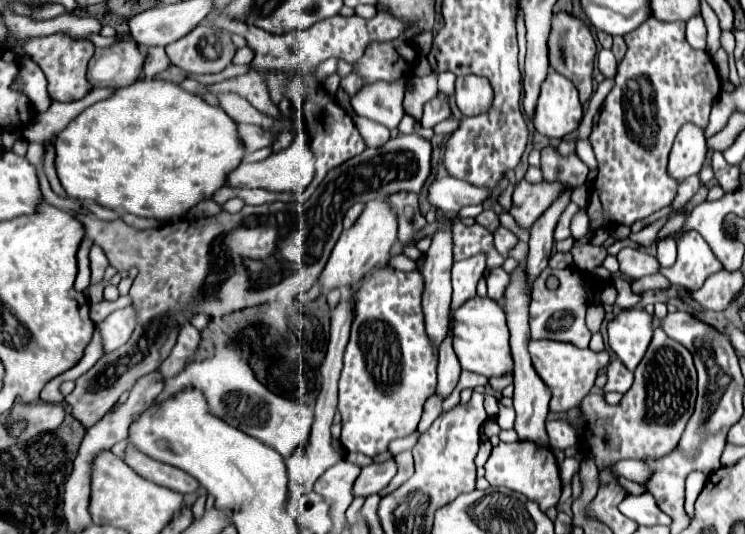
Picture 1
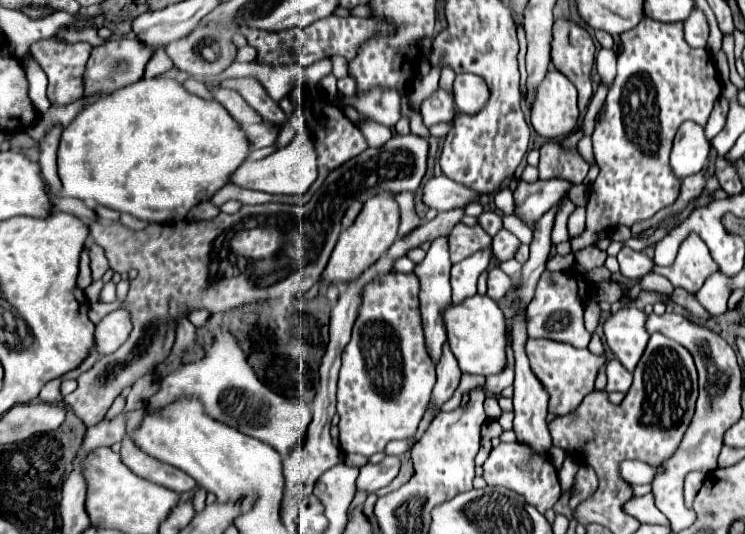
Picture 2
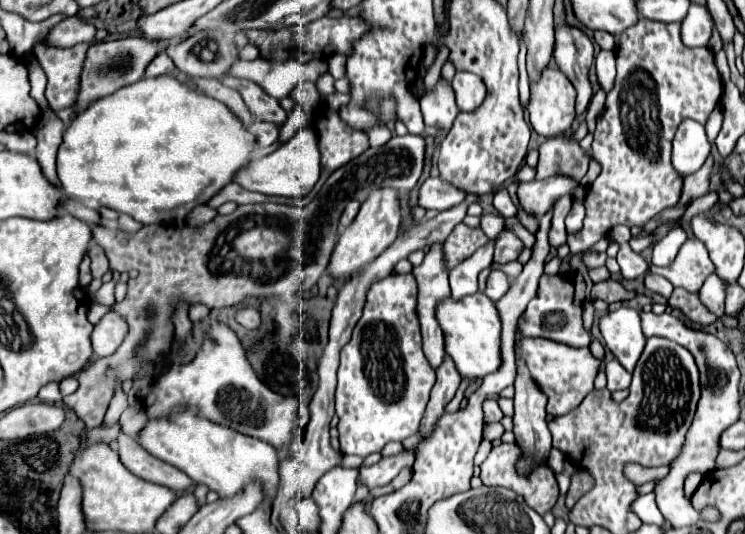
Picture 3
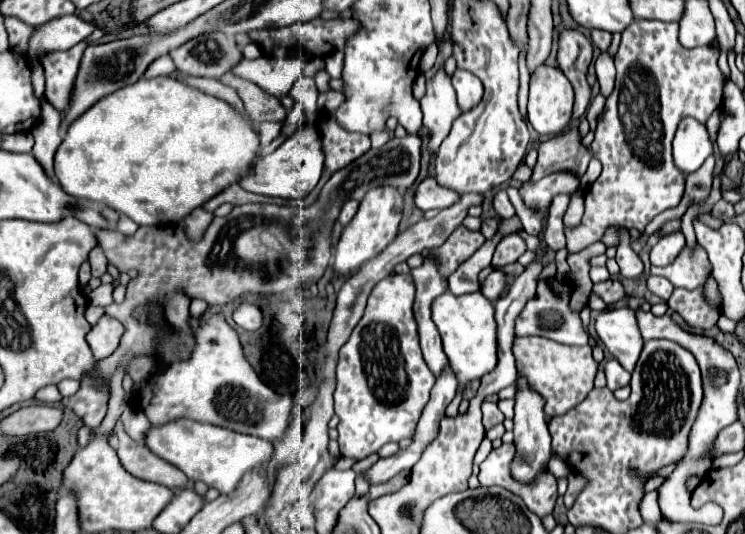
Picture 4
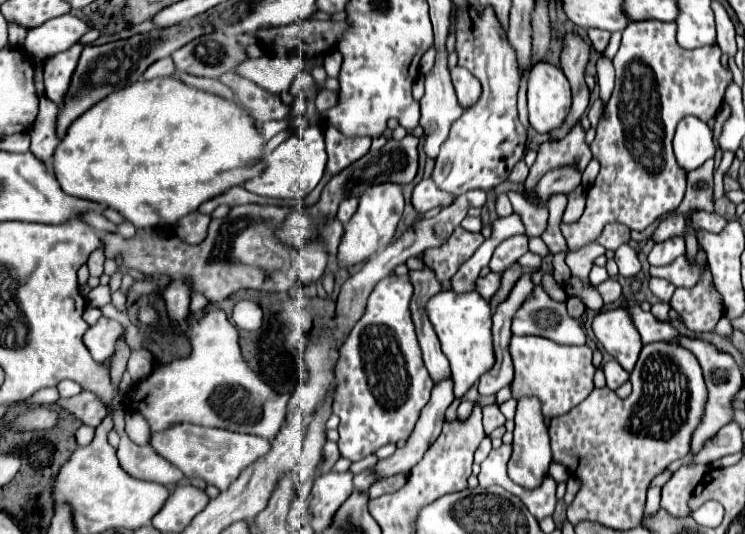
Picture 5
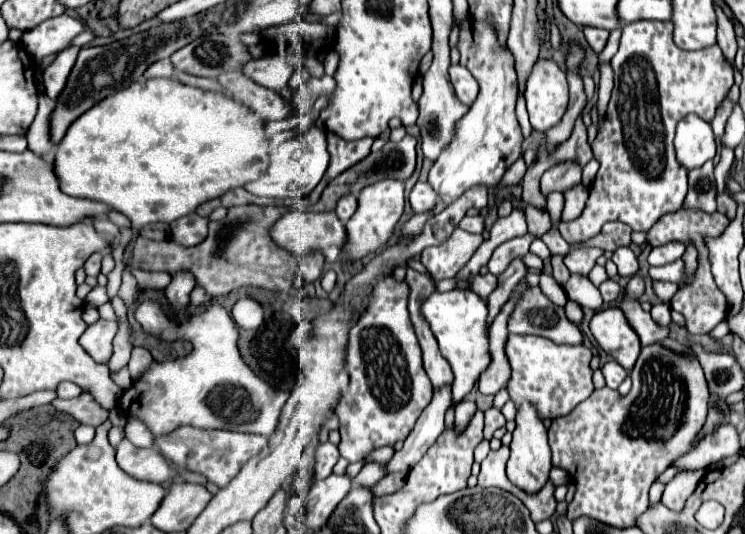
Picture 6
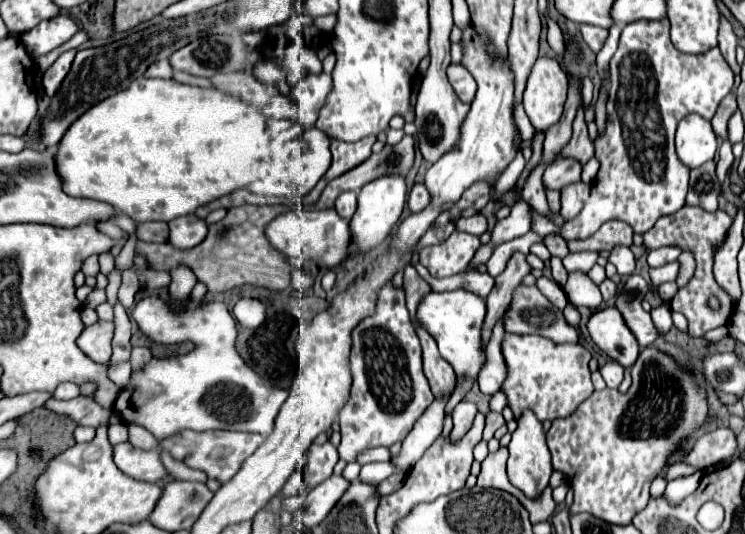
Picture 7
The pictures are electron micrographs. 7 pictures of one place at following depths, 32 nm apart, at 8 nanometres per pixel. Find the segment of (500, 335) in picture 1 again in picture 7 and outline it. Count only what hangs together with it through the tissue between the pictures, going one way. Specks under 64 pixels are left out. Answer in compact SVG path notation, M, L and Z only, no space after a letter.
M468 290L430 292L418 306L418 320L434 336L442 358L448 360L456 372L456 388L448 400L446 414L452 412L454 406L470 392L472 384L476 382L480 370L486 364L486 346L482 340L484 318L486 318L486 300Z

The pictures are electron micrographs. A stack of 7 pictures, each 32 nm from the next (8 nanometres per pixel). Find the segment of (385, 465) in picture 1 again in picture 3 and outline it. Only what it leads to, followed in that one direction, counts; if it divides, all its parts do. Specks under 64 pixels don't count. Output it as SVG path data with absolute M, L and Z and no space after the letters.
M408 448L406 452L398 454L398 456L390 456L390 458L382 458L378 464L374 466L364 466L360 470L360 484L366 486L368 490L378 488L378 486L386 486L390 480L394 480L398 476L398 472L404 466L412 466L414 462L414 448Z

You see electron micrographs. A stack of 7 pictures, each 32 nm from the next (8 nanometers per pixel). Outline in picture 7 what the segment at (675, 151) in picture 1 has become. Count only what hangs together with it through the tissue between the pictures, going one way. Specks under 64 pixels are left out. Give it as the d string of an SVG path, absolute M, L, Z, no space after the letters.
M688 114L680 120L676 130L676 154L682 164L698 168L714 158L716 148L716 134L708 120L696 114Z

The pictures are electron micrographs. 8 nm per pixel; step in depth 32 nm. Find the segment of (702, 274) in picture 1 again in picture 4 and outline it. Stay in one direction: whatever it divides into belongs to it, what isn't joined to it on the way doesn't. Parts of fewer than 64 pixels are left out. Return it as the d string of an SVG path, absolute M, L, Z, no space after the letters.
M696 242L694 246L686 244L672 264L664 268L650 268L650 272L668 278L674 286L696 290L712 274L712 264L706 250Z

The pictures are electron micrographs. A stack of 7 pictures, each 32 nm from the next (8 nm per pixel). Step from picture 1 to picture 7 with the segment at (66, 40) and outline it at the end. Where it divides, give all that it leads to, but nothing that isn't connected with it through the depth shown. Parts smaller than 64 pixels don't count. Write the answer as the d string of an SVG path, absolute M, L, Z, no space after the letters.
M76 48L62 52L62 54L58 56L58 60L44 72L42 84L44 84L44 92L46 92L48 96L54 96L54 94L58 92L58 88L62 86L64 76L68 74L68 70L70 70L70 66L72 66L72 62L74 62L76 52L78 52Z

